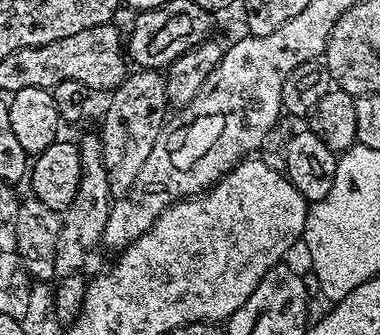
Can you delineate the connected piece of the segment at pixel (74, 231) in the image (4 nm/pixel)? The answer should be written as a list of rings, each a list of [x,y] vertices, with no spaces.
[[[92,131],[84,138],[79,138],[80,154],[82,155],[82,179],[78,183],[78,195],[74,195],[74,203],[64,210],[58,231],[58,251],[54,255],[56,277],[61,278],[67,273],[79,273],[85,267],[88,256],[101,244],[106,231],[106,219],[110,215],[113,203],[110,183],[104,166],[104,152],[99,132]]]

